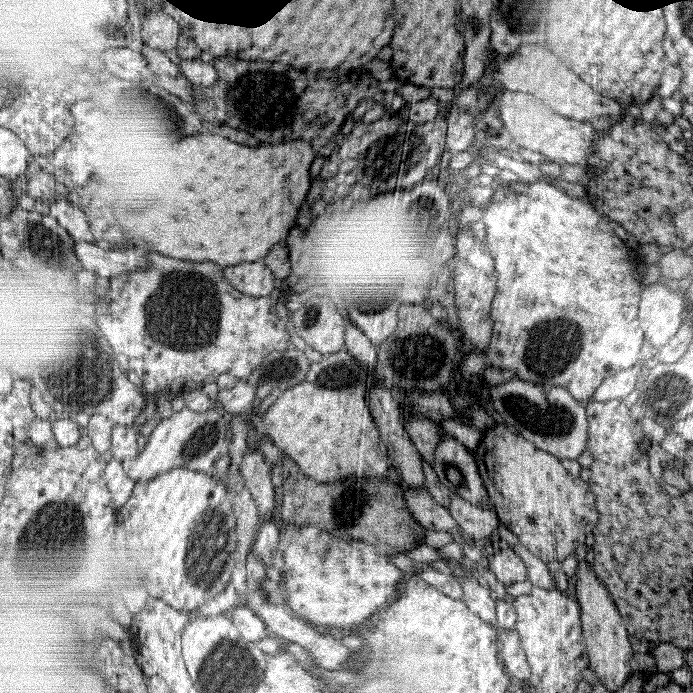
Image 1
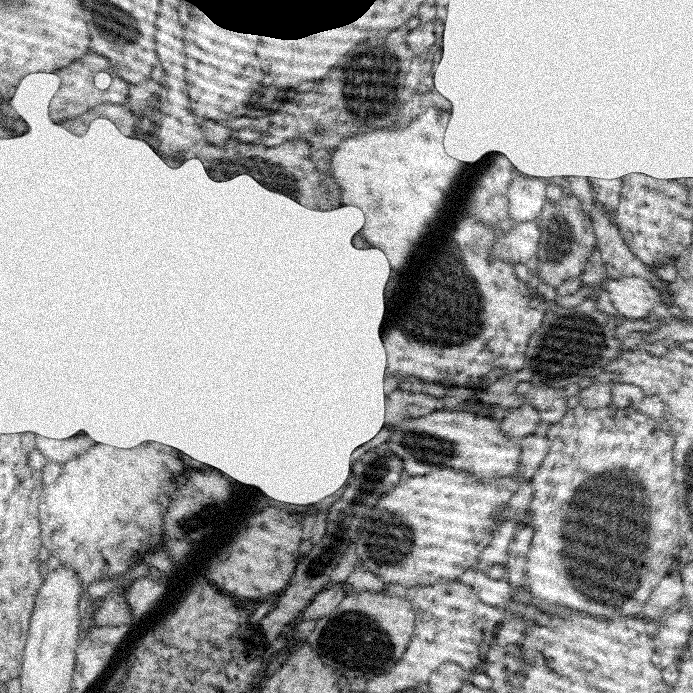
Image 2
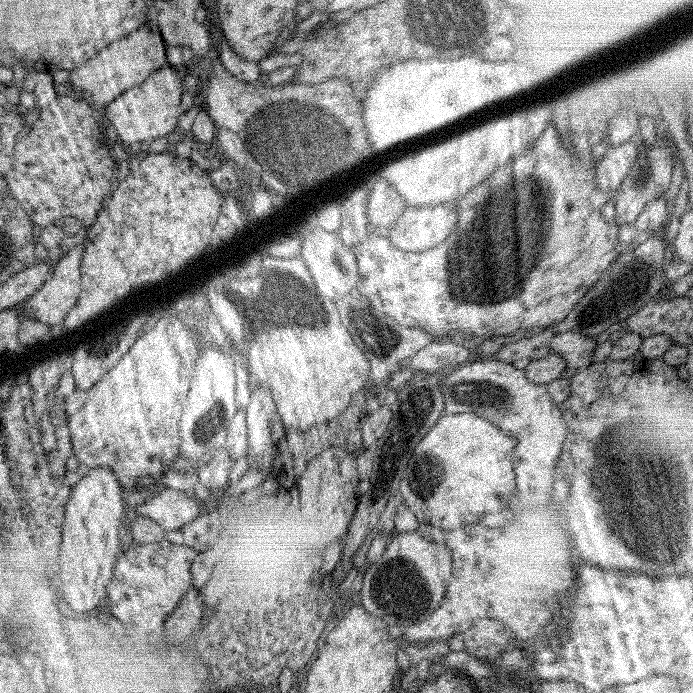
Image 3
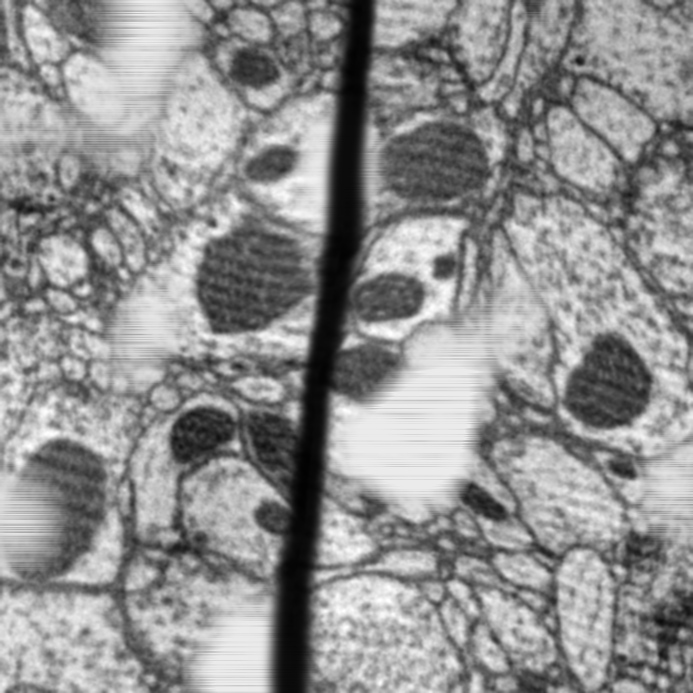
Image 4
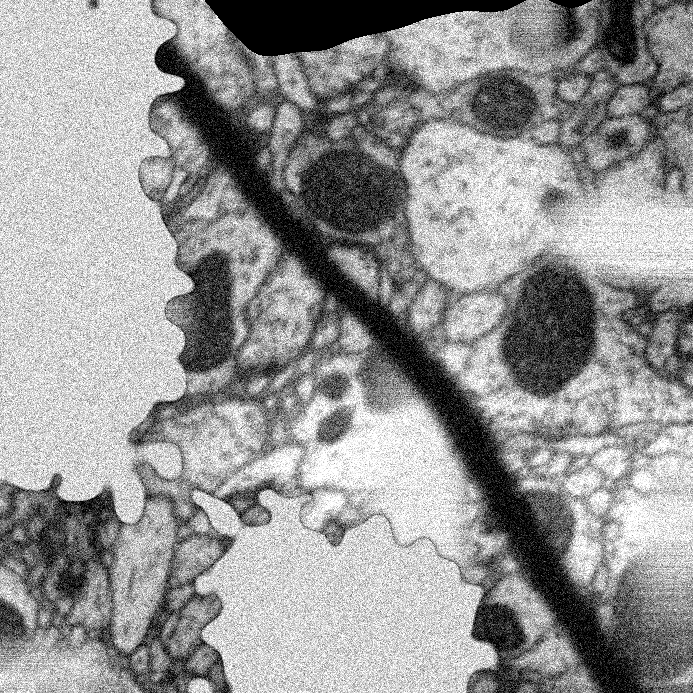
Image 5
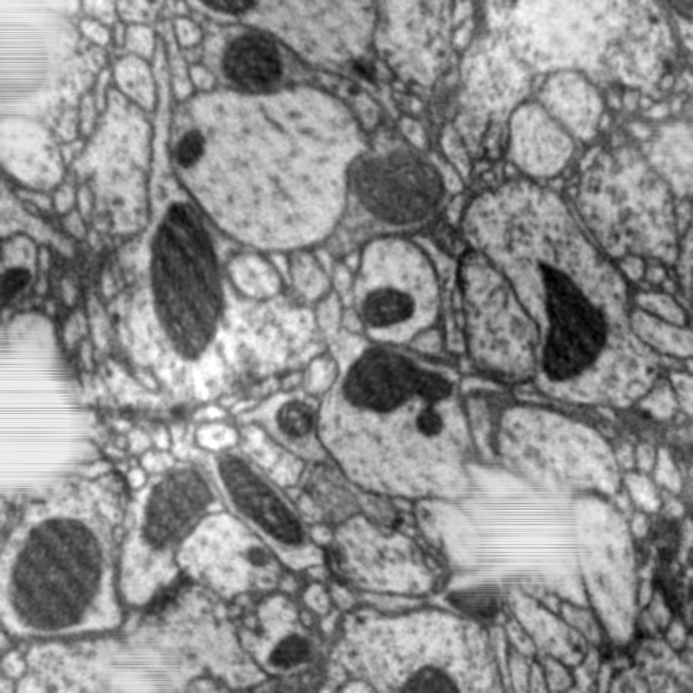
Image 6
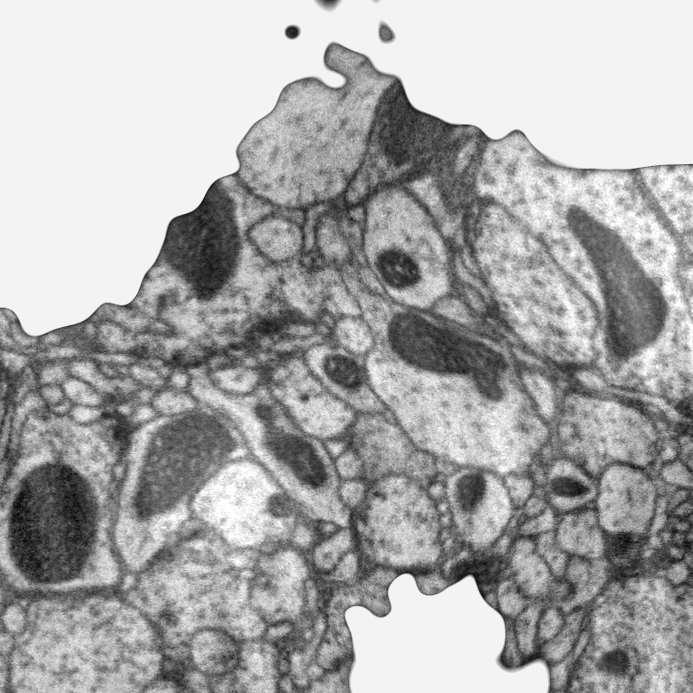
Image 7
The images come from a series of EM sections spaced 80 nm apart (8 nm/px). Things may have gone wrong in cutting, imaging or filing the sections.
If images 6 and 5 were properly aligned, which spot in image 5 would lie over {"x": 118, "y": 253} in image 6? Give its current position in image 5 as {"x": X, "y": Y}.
{"x": 627, "y": 300}

